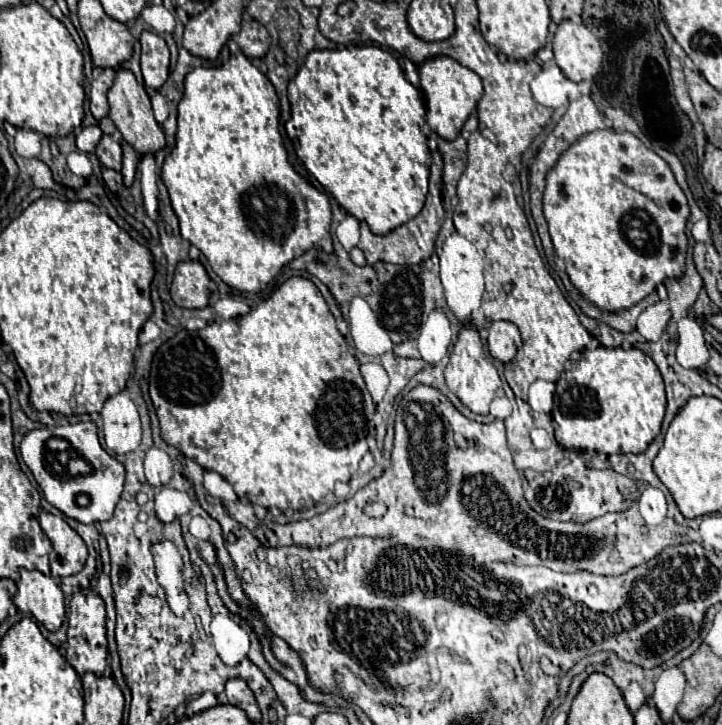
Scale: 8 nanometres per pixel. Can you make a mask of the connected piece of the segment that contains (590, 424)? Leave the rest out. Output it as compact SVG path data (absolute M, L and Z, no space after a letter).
M598 346L594 350L584 350L580 360L572 362L556 382L552 418L556 426L556 440L562 448L574 450L596 450L602 454L640 454L648 444L660 434L660 426L666 410L666 394L662 376L654 360L638 348L606 348Z

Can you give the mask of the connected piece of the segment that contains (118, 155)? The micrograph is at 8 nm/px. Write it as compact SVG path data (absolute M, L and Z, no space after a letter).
M104 134L98 148L96 148L96 156L102 162L102 166L112 168L112 170L120 170L122 168L122 148L120 142L114 140L112 136Z

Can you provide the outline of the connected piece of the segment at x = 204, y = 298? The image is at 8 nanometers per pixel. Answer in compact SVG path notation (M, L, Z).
M186 260L176 266L174 282L170 288L172 300L180 308L206 308L208 306L208 290L210 278L206 268L198 260Z

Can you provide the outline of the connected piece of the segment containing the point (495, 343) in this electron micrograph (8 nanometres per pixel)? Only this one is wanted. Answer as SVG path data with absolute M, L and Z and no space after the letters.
M496 320L488 328L488 350L492 358L500 362L510 362L516 356L520 344L520 330L516 324L506 320Z

